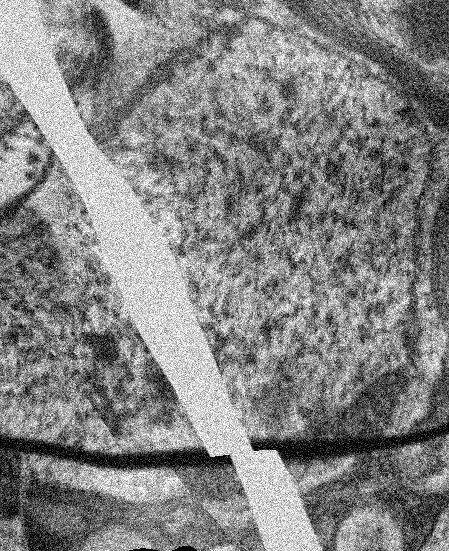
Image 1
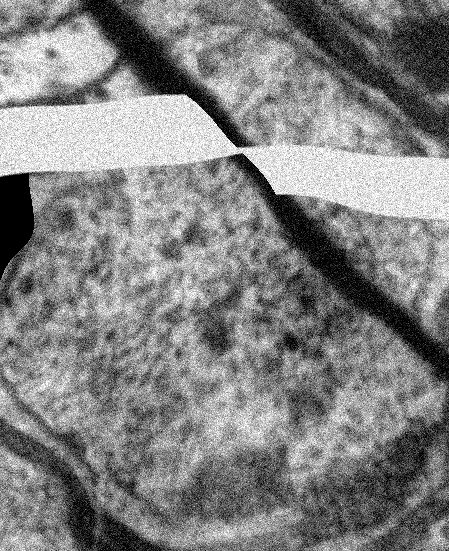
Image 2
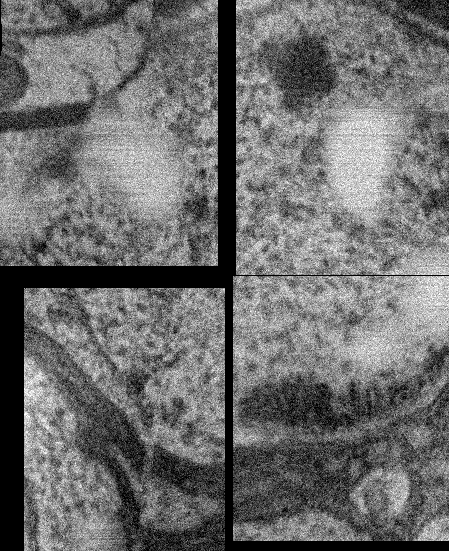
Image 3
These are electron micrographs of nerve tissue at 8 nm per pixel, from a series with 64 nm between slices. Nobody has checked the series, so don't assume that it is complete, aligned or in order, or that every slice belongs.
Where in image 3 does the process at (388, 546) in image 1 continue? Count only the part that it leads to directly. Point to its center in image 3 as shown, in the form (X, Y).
(383, 492)

